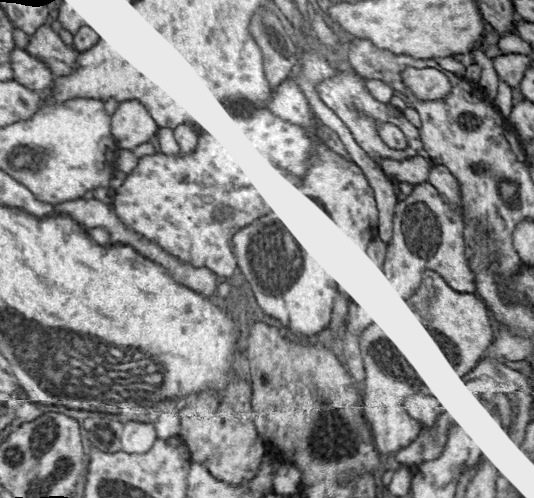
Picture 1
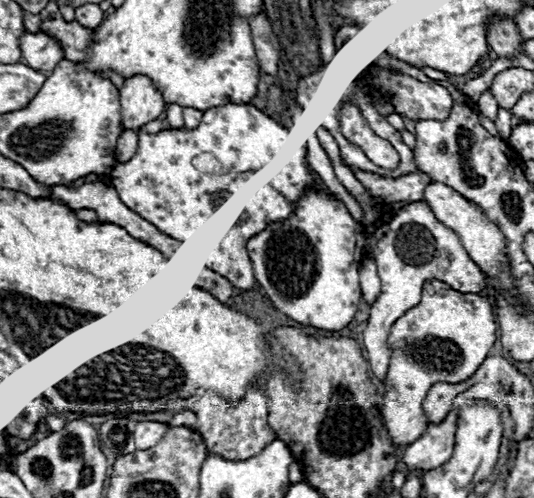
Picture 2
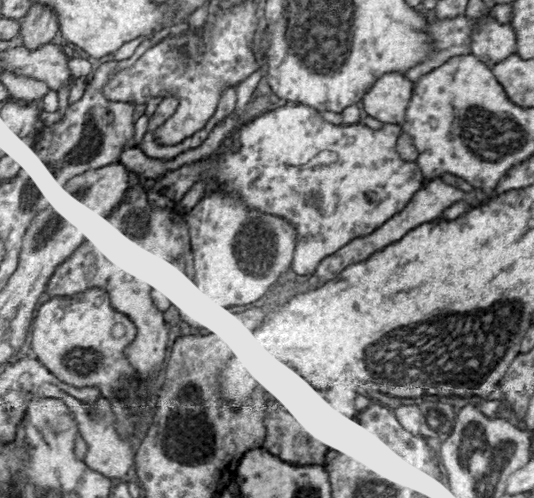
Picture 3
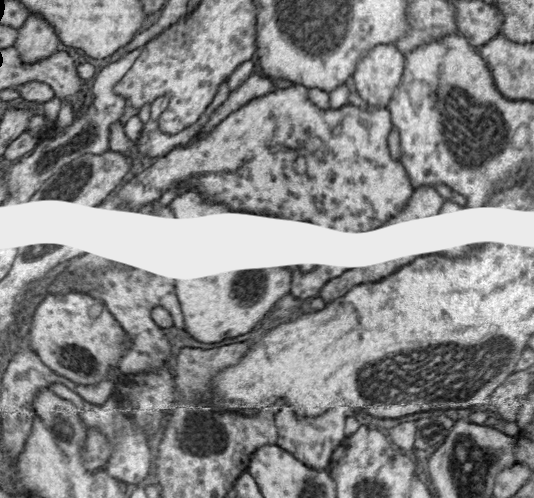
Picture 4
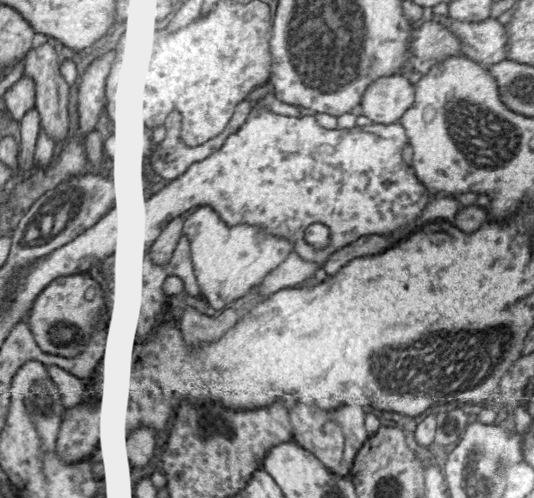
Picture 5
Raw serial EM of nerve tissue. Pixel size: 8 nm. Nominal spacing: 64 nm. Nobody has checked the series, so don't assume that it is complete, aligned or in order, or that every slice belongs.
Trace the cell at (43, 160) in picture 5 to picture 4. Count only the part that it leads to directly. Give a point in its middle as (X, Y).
(65, 117)

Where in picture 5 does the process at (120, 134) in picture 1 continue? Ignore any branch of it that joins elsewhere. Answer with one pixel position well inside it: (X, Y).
(389, 98)

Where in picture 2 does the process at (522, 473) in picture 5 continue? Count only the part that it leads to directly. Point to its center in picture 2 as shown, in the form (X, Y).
(3, 484)

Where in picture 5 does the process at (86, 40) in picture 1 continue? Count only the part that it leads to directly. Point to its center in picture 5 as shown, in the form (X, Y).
(473, 7)

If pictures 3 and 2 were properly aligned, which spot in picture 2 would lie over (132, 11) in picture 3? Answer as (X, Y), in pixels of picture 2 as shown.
(418, 31)

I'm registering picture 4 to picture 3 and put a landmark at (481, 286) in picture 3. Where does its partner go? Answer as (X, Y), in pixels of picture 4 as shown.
(479, 322)

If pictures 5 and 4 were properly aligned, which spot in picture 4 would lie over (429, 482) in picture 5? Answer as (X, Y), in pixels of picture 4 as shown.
(411, 482)

